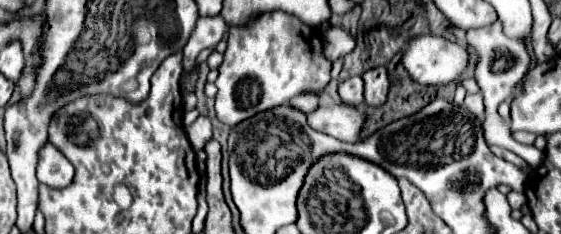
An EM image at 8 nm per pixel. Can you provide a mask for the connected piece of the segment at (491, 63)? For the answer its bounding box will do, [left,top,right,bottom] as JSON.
[466,20,544,168]

